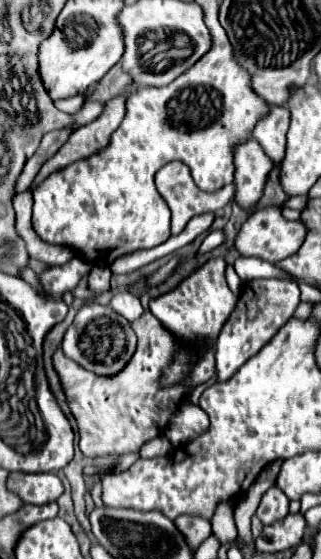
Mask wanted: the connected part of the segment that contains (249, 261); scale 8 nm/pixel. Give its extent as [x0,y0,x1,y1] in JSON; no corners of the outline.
[233,256,287,282]

